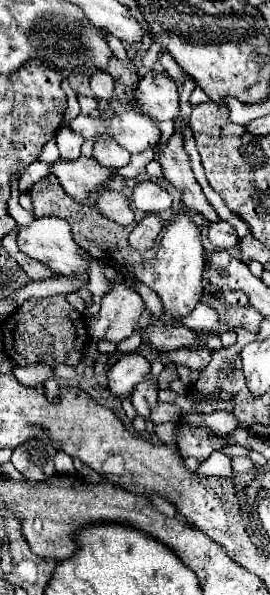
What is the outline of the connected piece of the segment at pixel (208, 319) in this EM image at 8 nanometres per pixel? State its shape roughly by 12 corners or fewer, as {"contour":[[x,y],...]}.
{"contour":[[199,303],[179,325],[187,329],[229,331],[213,307]]}

